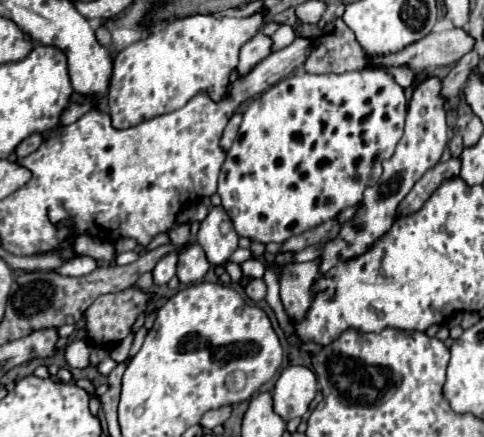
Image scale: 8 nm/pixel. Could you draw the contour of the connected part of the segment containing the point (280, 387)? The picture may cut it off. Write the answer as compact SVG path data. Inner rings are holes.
M303 365L287 367L275 383L273 401L275 411L285 419L301 417L317 395L317 375Z

